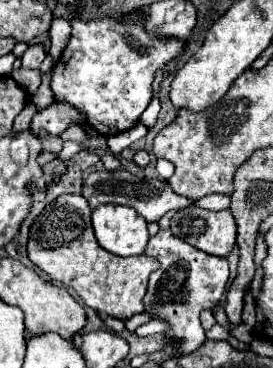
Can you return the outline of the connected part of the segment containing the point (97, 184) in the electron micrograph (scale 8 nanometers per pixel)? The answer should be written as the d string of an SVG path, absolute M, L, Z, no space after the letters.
M126 170L92 172L84 180L84 198L88 200L90 208L96 208L100 204L124 204L124 206L132 206L140 216L144 216L146 222L158 222L170 210L182 210L182 208L188 208L188 206L196 204L192 198L176 194L168 186L166 180L158 180L158 178L138 180L138 178L132 178L132 174L126 172Z

